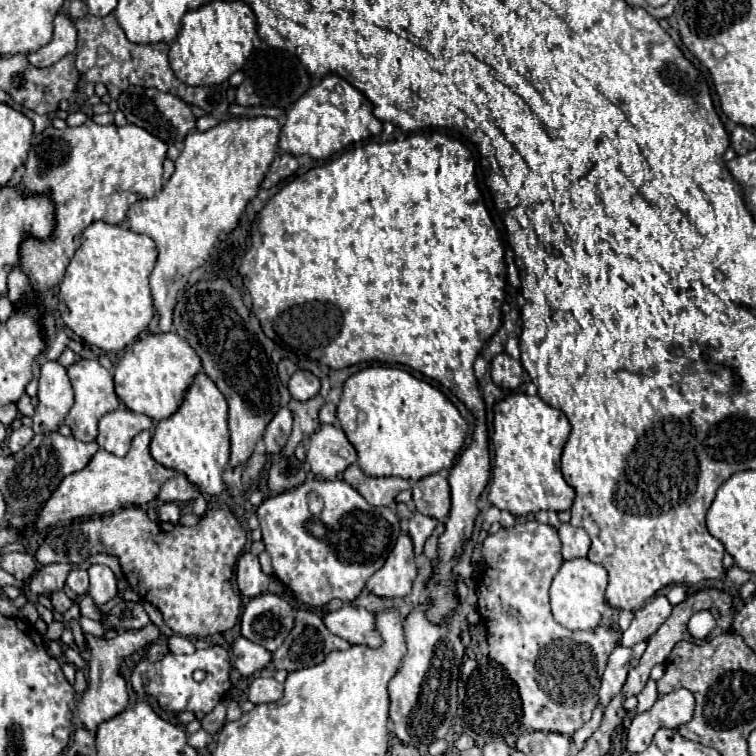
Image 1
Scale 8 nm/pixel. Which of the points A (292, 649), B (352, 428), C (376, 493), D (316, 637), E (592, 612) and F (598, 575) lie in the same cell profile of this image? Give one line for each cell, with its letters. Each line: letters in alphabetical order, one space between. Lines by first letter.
A D
B
C
E F

